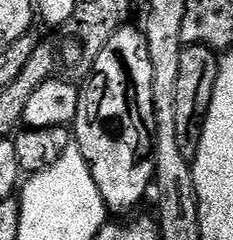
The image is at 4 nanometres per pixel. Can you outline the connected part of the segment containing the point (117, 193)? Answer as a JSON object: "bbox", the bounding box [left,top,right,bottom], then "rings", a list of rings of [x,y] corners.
{"bbox":[74,27,156,215],"rings":[[[122,27],[110,39],[110,43],[106,43],[102,48],[101,54],[98,55],[95,63],[92,65],[92,70],[87,74],[86,80],[88,82],[82,85],[80,89],[80,102],[78,103],[78,115],[74,122],[74,144],[82,151],[82,155],[86,159],[86,163],[90,167],[90,175],[94,175],[94,183],[98,183],[98,191],[104,200],[105,210],[112,215],[128,215],[140,205],[140,200],[144,196],[149,196],[150,186],[154,181],[154,174],[156,171],[156,158],[154,156],[156,151],[156,112],[154,111],[154,99],[152,98],[152,84],[154,83],[154,67],[150,63],[150,51],[148,44],[144,38],[143,32],[139,28],[128,29],[129,27]]]}

